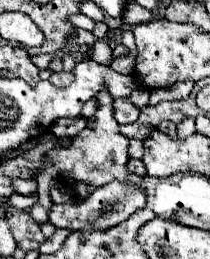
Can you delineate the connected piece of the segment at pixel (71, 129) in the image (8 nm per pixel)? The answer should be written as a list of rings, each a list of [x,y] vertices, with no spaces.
[[[83,117],[57,119],[52,127],[51,132],[58,138],[75,137],[86,127],[87,120]]]

